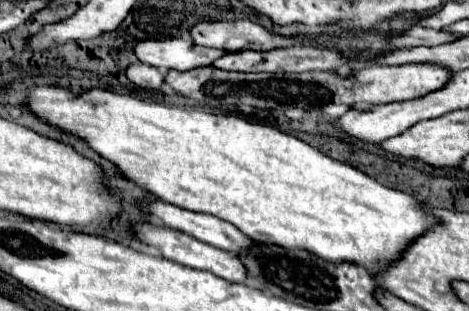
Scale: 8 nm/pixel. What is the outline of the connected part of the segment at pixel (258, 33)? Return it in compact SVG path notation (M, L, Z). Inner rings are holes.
M252 20L232 22L196 22L190 30L192 42L198 46L220 48L224 52L240 50L272 50L302 44L302 38L284 38L268 32Z

